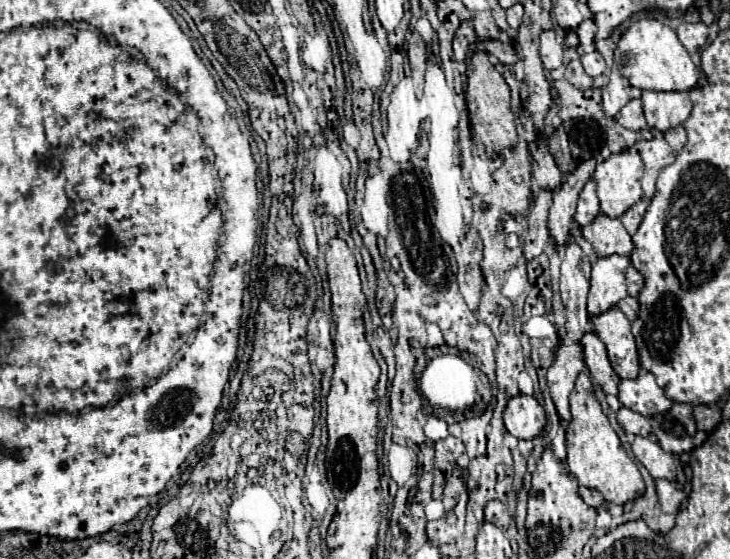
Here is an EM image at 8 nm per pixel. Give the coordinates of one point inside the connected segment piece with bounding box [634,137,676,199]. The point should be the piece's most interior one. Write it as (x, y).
(656, 154)

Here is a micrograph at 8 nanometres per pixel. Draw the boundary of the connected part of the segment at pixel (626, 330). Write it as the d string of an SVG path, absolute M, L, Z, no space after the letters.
M612 307L606 313L592 319L596 335L604 341L608 349L608 359L614 367L614 371L622 379L636 379L642 373L636 341L632 335L632 323L626 319L626 315Z

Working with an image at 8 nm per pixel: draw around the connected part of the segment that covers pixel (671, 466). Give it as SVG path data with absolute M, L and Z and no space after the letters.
M636 437L632 443L634 457L650 471L654 479L676 479L676 463L674 455L664 451L656 441L650 441L646 437Z

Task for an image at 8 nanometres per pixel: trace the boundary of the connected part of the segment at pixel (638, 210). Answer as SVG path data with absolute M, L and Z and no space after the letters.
M642 199L642 201L638 201L634 207L630 207L630 209L620 217L622 225L626 227L626 231L628 231L630 235L634 235L634 233L636 233L638 225L640 225L640 221L642 221L642 217L644 217L646 207L648 207L648 201L646 201L646 199Z

